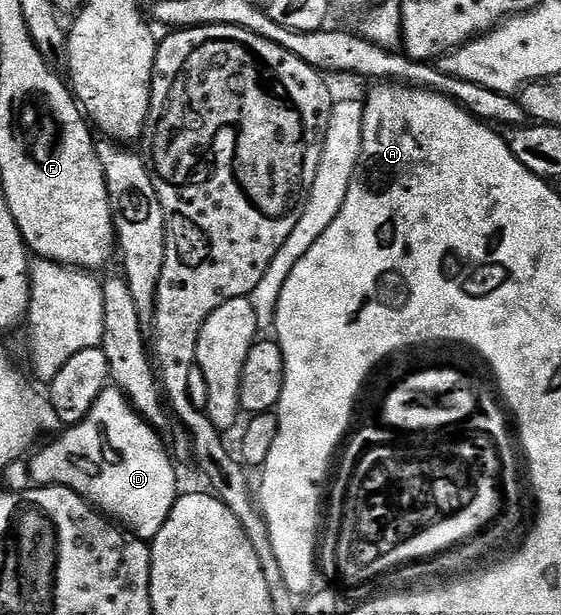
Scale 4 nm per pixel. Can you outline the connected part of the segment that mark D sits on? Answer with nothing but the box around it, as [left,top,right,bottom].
[30,386,181,540]

